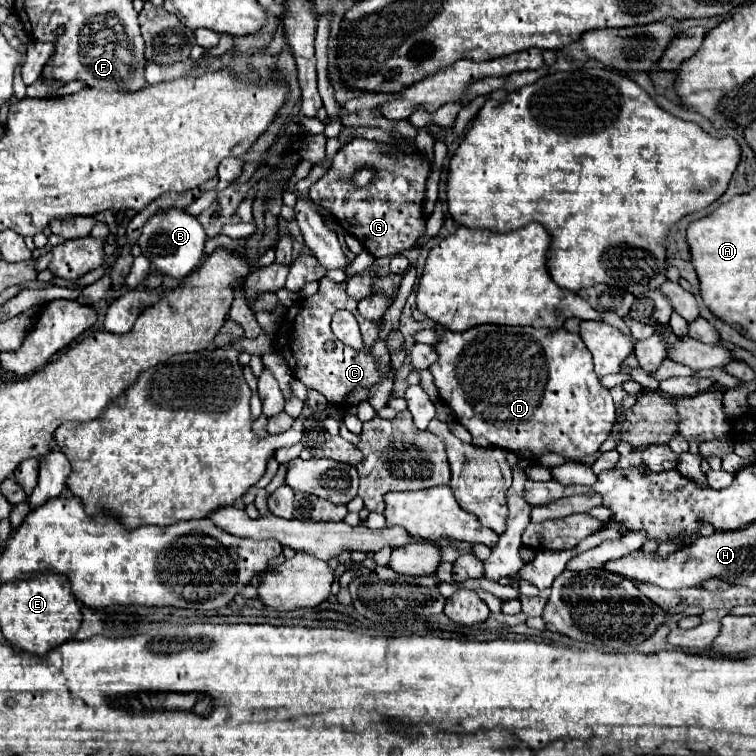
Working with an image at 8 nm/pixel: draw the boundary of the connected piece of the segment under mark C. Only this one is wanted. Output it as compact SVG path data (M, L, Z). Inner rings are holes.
M323 277L319 281L319 291L313 297L299 299L285 311L285 315L281 317L279 329L273 337L273 349L285 359L285 363L293 371L293 377L299 379L307 389L315 389L327 401L331 401L331 405L335 405L339 409L347 409L347 407L359 405L363 401L369 401L373 387L377 383L381 383L383 379L387 379L387 377L395 379L395 371L391 367L387 373L379 371L377 359L371 353L373 343L379 339L379 325L381 325L381 321L371 321L371 319L365 319L359 315L357 301L347 295L345 283L335 283L327 277ZM339 309L347 309L357 319L361 319L361 337L363 337L361 349L347 347L333 335L331 317ZM327 343L333 343L331 351L325 349Z

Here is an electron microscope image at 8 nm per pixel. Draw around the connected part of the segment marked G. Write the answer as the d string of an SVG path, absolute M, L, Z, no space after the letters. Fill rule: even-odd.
M353 139L343 145L333 157L333 167L311 187L311 201L325 207L329 215L353 237L357 237L363 247L377 257L393 257L399 251L411 249L419 237L423 237L423 197L425 183L429 177L429 163L423 155L407 157L397 151L397 159L381 153L383 143ZM361 167L373 167L375 179L369 187L357 189L349 183L353 171Z

